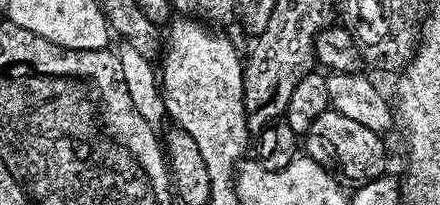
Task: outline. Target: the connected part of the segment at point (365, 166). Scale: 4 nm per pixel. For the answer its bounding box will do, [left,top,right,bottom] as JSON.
[305,108,387,187]

